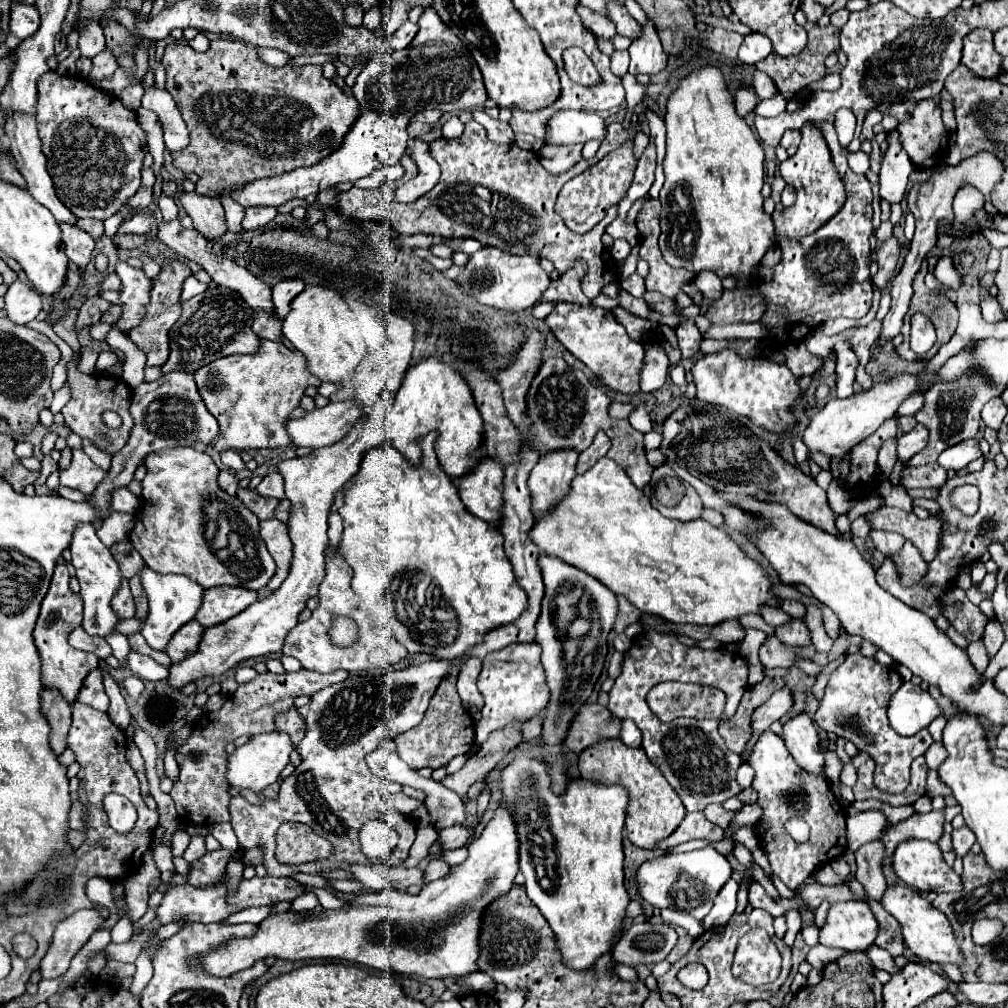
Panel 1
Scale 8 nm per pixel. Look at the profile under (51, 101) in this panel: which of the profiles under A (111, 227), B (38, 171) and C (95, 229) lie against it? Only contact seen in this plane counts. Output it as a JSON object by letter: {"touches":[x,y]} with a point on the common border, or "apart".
{"A":{"touches":[115,213]},"B":{"touches":[48,172]},"C":{"touches":[91,218]}}

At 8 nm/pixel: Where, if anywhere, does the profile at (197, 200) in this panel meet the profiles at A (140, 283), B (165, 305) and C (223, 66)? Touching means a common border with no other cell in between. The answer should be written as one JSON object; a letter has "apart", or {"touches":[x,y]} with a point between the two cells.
{"A":"apart","B":"apart","C":{"touches":[204,194]}}

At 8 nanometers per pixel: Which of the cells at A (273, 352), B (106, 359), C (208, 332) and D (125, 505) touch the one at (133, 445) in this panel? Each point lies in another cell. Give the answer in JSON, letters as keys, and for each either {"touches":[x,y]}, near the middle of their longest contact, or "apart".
{"A":{"touches":[206,408]},"B":"apart","C":{"touches":[178,370]},"D":{"touches":[110,495]}}

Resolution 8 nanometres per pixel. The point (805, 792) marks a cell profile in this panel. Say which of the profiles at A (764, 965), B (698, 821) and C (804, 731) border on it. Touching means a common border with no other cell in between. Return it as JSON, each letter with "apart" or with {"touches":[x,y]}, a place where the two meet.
{"A":"apart","B":"apart","C":{"touches":[796,762]}}

